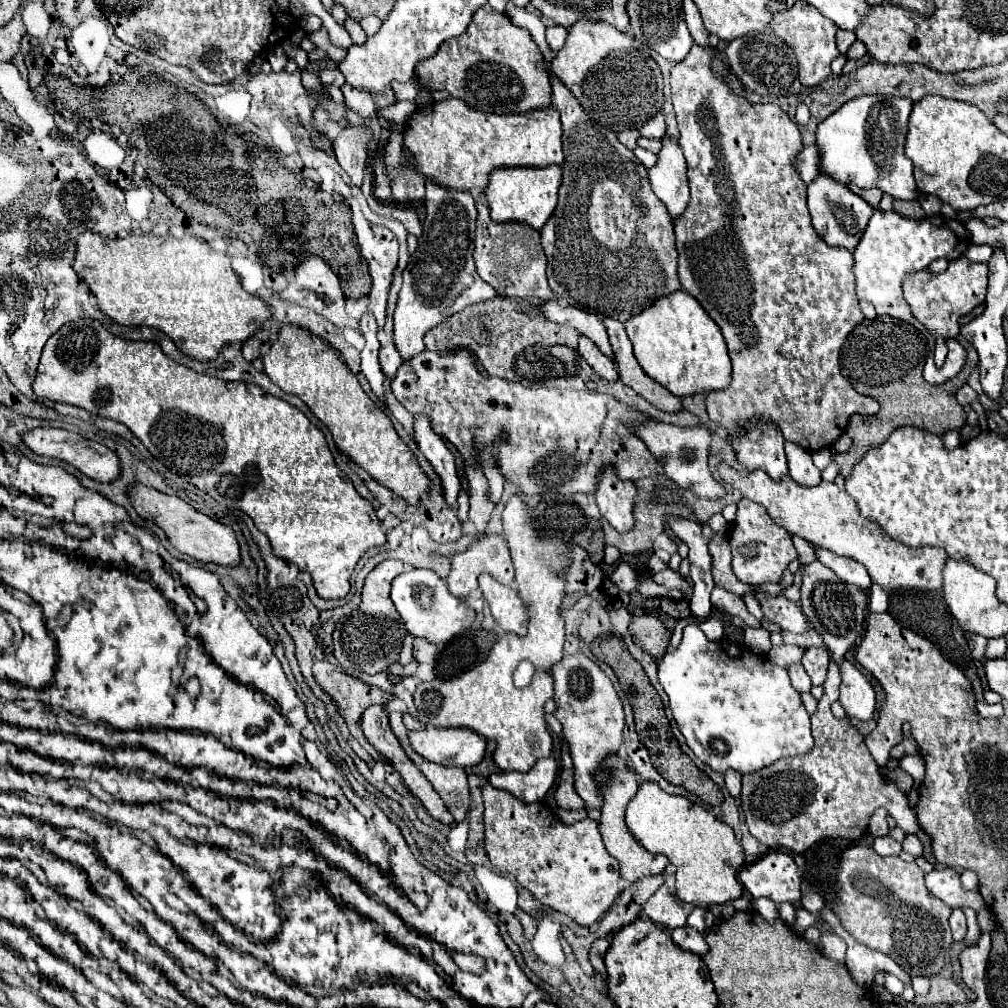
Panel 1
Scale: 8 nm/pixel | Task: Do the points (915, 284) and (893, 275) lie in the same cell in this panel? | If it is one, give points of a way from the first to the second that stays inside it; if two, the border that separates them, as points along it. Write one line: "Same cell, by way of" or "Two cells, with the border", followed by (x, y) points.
Two cells, with the border (927, 269), (910, 273), (905, 278), (903, 282), (903, 296), (908, 305), (910, 305), (914, 317), (922, 325), (925, 325), (934, 336)

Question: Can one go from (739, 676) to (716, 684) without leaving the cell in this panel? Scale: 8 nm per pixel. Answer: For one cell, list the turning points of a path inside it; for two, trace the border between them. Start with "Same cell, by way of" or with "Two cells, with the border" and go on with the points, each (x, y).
Same cell, by way of (728, 682)

